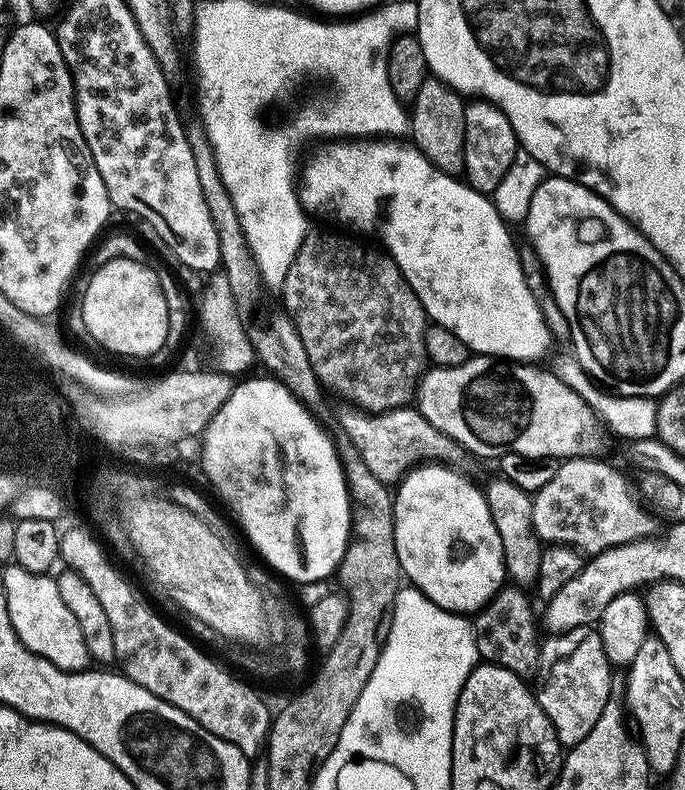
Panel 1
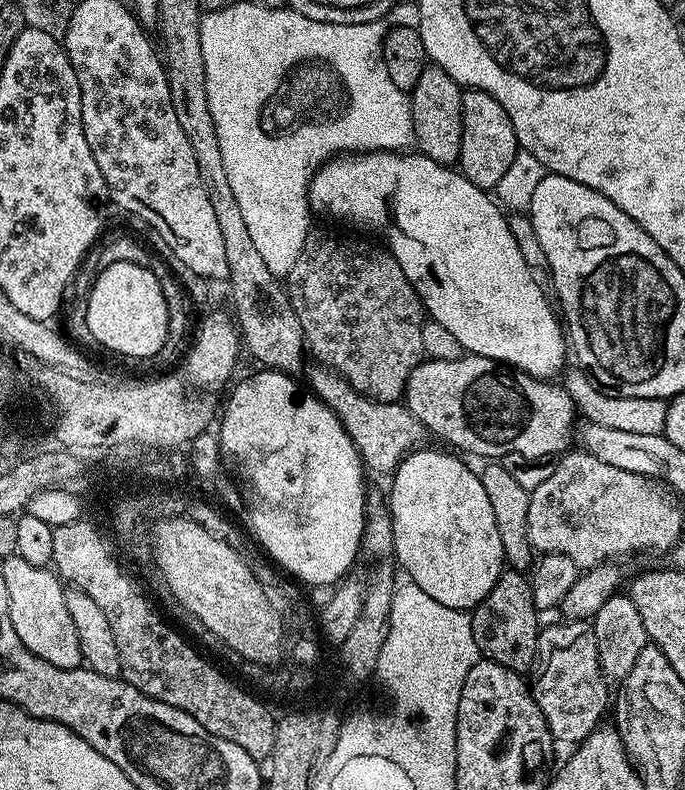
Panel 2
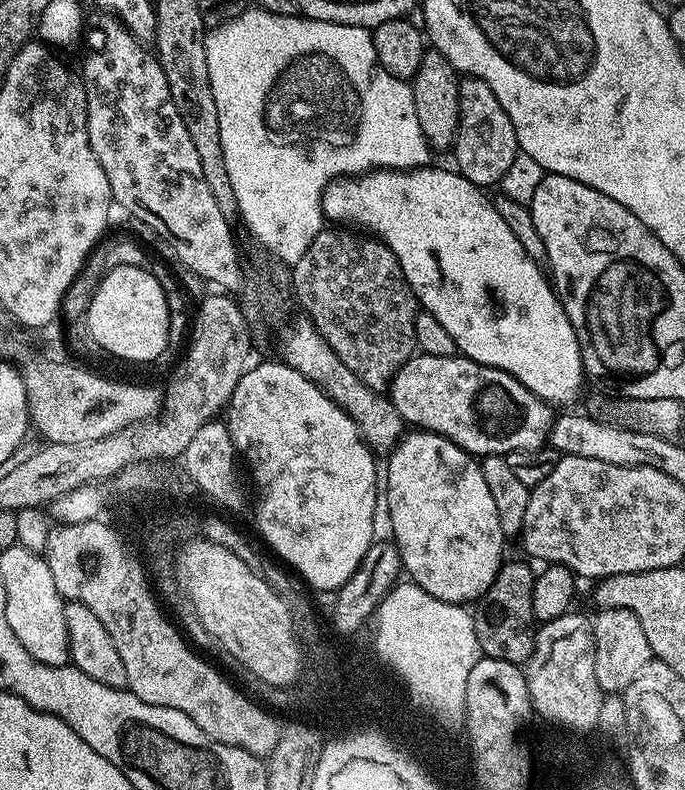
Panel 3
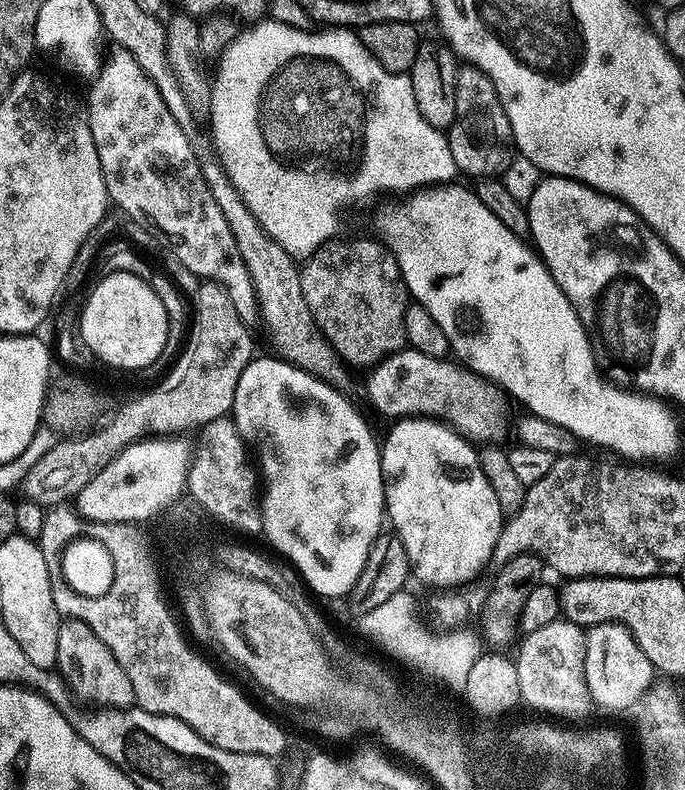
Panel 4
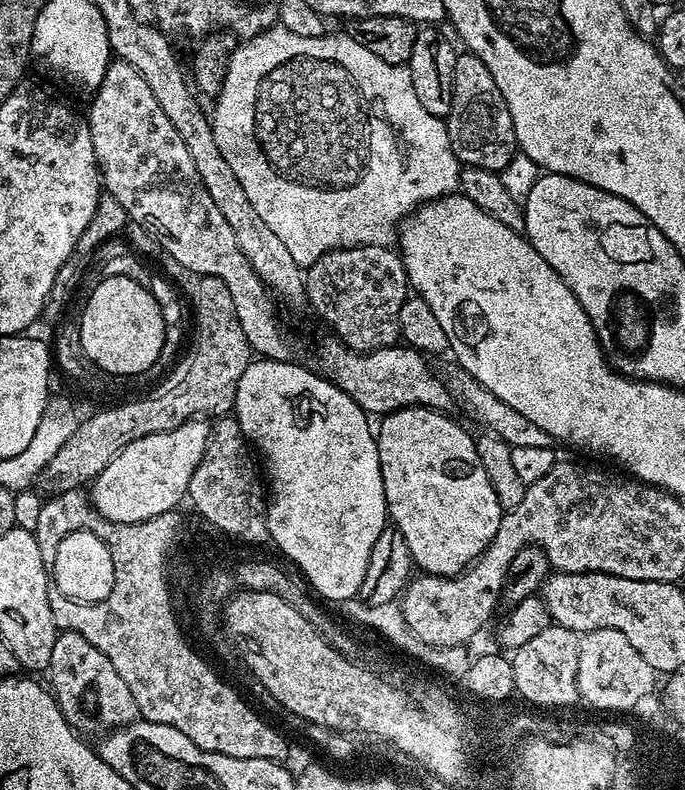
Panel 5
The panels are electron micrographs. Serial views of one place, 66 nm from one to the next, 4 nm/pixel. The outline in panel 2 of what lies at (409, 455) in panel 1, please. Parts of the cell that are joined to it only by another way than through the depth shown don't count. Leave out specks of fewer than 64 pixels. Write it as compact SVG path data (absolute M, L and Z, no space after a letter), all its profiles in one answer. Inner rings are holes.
M323 366L309 367L308 382L312 386L311 391L317 400L321 400L327 408L340 420L344 427L344 433L352 440L356 447L356 455L362 461L365 469L373 468L376 472L395 473L405 456L417 451L426 437L424 423L414 415L403 403L383 404L363 396L361 392L354 390L336 372Z

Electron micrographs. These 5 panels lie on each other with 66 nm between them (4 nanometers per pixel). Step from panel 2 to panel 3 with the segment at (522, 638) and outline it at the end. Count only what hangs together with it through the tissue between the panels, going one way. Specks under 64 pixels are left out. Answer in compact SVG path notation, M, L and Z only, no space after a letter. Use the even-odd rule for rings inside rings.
M505 559L500 565L490 590L486 590L486 594L480 597L472 612L474 630L481 653L490 658L498 658L502 662L521 666L527 665L536 641L532 595L537 573L532 572L531 566L527 564L529 561L524 560Z

